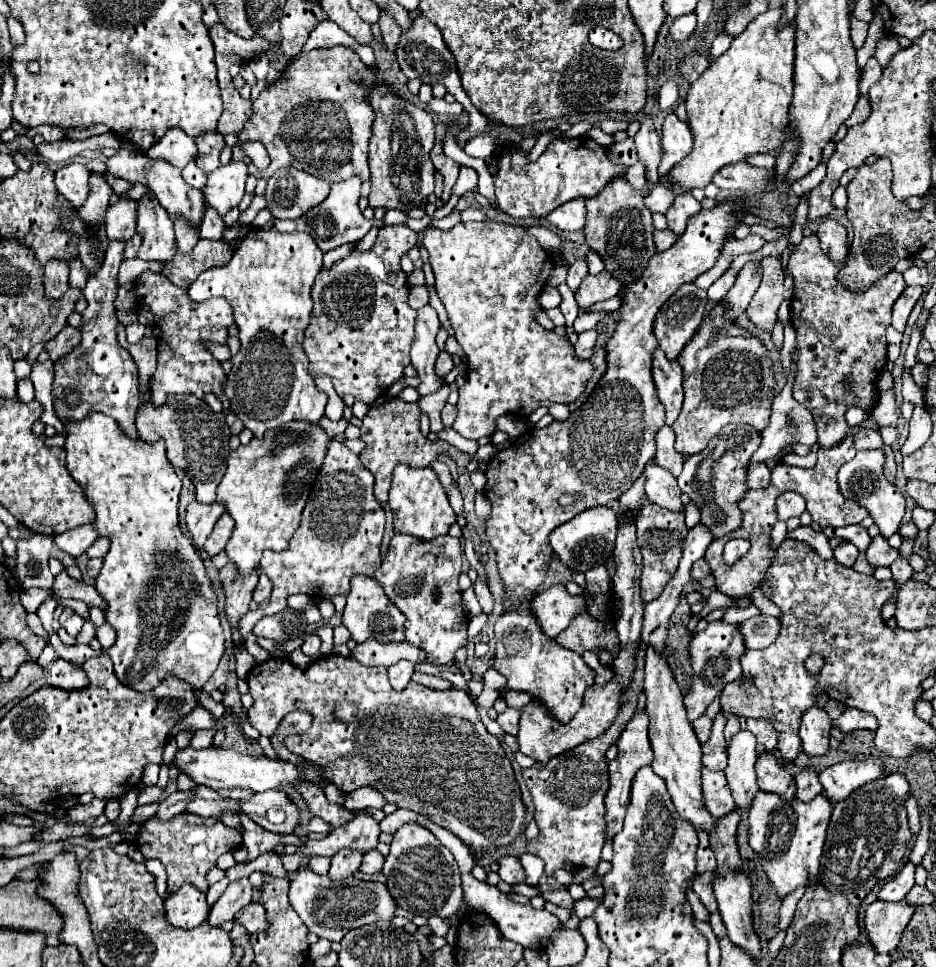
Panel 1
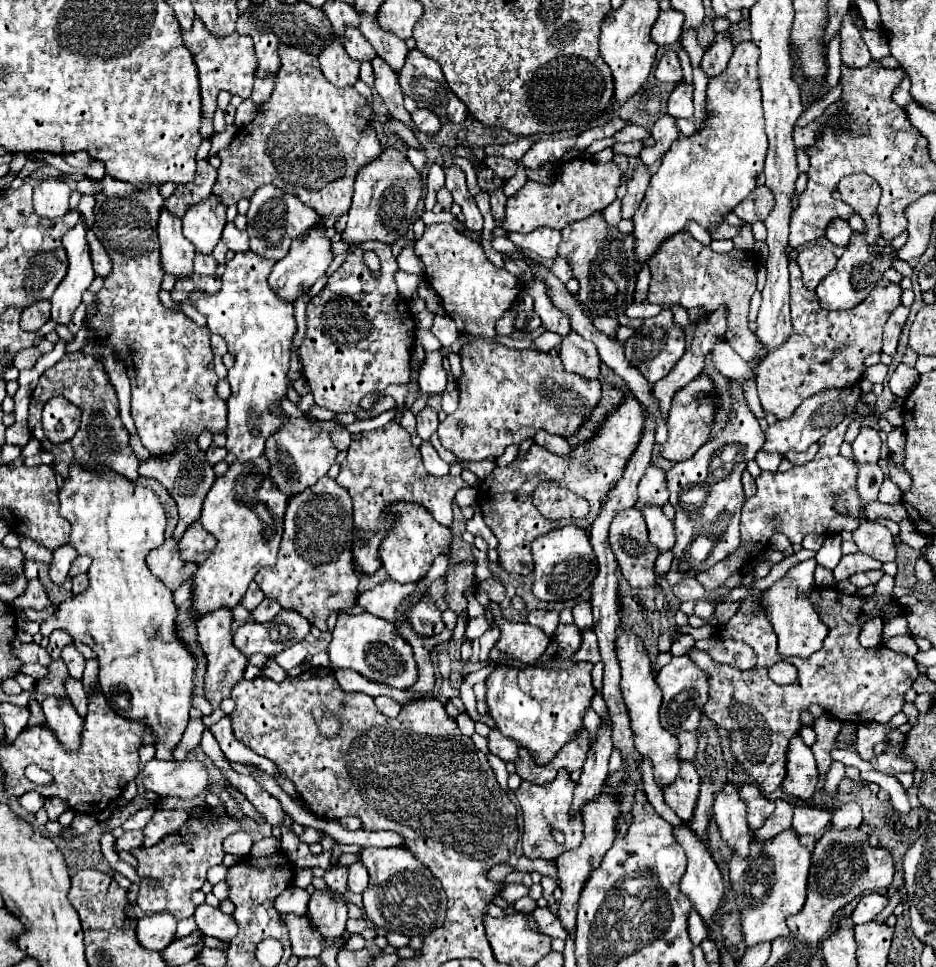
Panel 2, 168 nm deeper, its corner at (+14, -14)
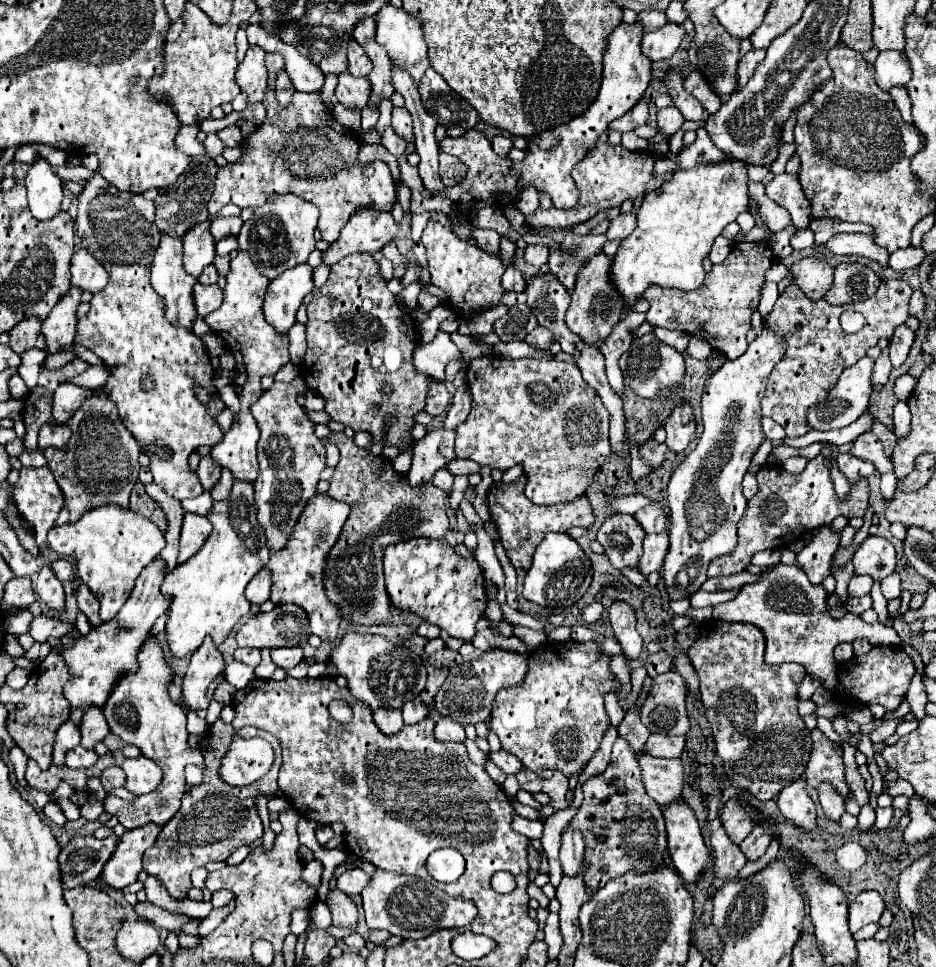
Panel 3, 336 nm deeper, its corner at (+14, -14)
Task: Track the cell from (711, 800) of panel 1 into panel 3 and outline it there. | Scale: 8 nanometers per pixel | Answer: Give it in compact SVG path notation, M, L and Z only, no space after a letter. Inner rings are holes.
M639 756L637 760L643 772L645 790L661 808L681 800L685 770L679 758Z

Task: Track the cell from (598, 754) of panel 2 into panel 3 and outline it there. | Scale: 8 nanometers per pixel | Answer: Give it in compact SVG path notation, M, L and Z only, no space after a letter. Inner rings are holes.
M565 826L561 836L561 852L559 852L563 874L575 876L579 872L583 850L585 850L585 842L581 840L581 832L573 832L573 828Z

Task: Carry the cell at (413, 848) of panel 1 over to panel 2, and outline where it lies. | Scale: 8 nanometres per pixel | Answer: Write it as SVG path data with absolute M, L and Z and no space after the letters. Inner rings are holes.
M365 848L361 862L369 870L369 888L363 892L363 904L369 920L399 932L407 938L427 936L435 928L441 928L447 914L447 898L441 882L405 848Z

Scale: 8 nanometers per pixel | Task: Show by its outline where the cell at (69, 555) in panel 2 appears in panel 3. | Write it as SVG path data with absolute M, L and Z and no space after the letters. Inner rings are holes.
M49 566L41 568L41 572L37 574L37 578L33 582L33 588L35 588L37 596L41 600L45 600L51 610L63 610L65 608L65 604L63 604L65 594L63 594L61 580L57 580L57 576L53 576L53 570Z

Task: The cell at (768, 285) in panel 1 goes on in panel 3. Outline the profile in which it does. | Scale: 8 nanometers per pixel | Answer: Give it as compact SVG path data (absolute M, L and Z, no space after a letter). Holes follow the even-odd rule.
M739 242L721 264L713 264L711 272L705 274L703 284L693 292L649 286L645 290L645 298L651 304L647 322L703 338L713 350L723 352L729 360L735 360L747 348L745 334L751 328L751 312L759 304L759 288L765 282L765 270L771 266L771 262L773 254L769 244Z

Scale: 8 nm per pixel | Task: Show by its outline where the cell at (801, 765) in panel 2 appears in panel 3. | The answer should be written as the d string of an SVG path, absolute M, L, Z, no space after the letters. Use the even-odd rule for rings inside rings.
M803 776L781 790L777 804L787 822L803 826L805 830L815 828L815 804L807 792Z

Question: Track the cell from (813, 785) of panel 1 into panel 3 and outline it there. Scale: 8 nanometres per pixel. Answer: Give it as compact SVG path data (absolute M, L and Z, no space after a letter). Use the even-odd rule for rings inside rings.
M755 828L741 844L739 844L739 848L743 850L743 854L747 856L747 860L757 860L759 856L763 856L765 854L765 850L767 850L767 846L771 844L771 836L769 836L769 832L765 832L765 828Z

